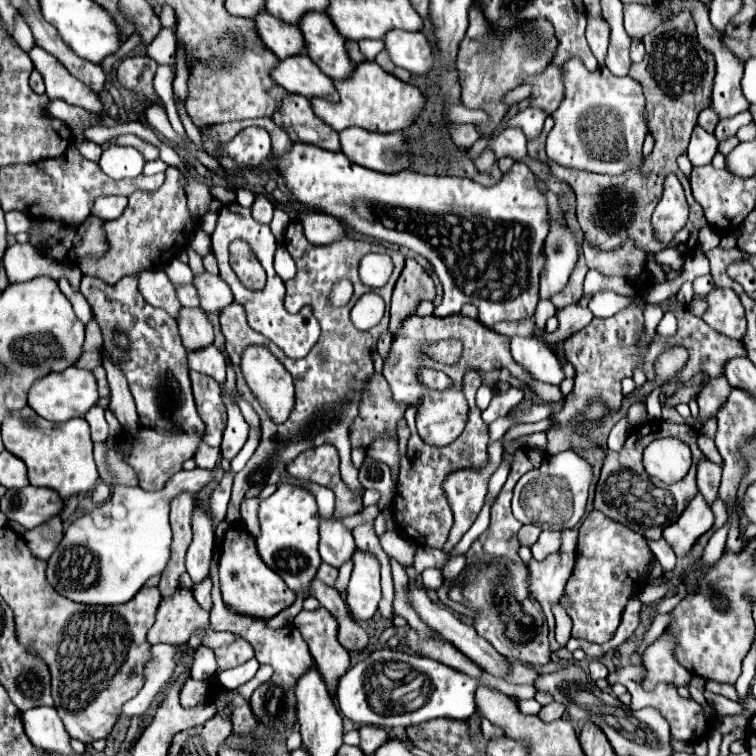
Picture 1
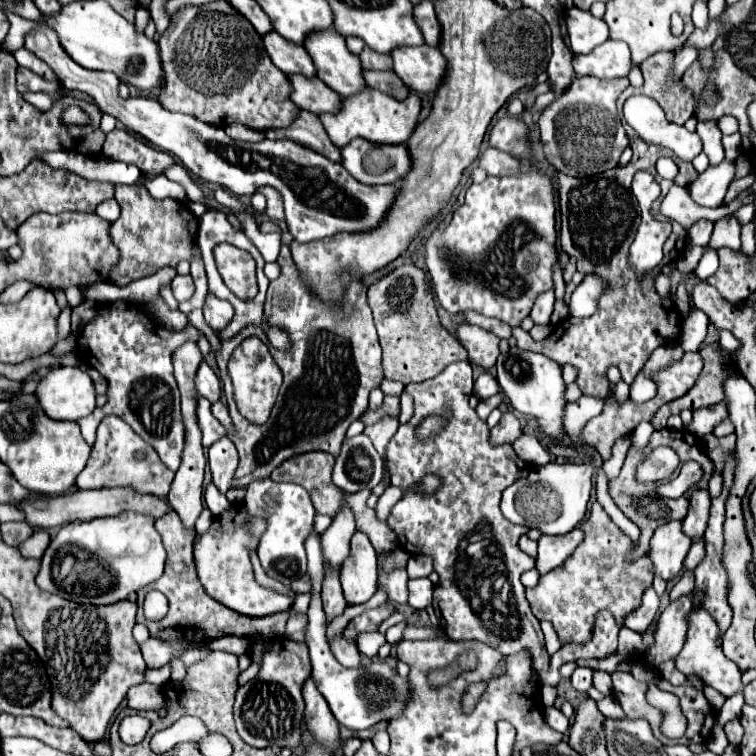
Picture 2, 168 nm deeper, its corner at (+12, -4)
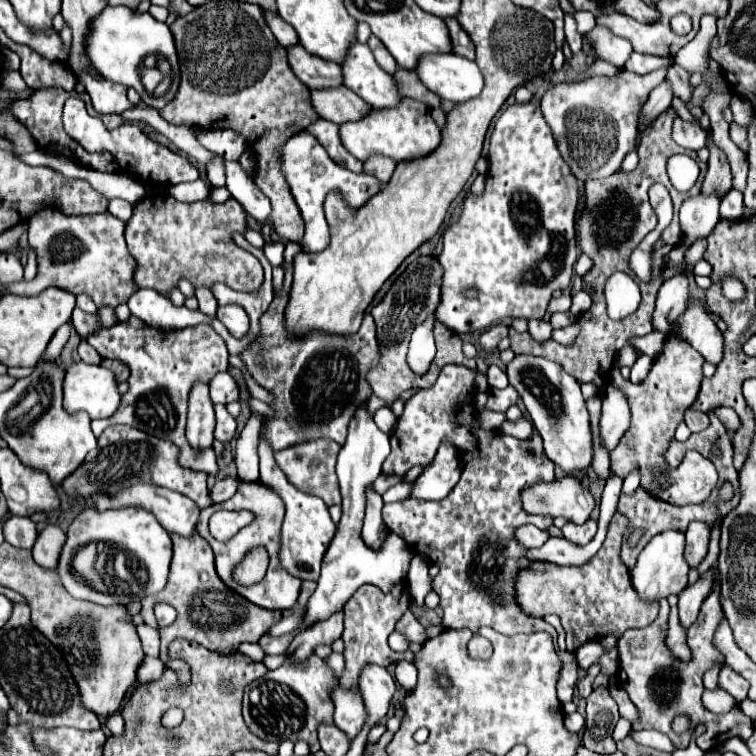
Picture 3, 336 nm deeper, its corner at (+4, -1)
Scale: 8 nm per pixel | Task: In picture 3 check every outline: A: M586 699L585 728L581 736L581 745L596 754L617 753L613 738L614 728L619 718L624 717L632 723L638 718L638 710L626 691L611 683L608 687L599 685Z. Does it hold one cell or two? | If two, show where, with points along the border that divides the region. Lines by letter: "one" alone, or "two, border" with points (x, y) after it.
A: two, border (607, 687), (609, 695), (617, 705), (617, 713), (620, 717)

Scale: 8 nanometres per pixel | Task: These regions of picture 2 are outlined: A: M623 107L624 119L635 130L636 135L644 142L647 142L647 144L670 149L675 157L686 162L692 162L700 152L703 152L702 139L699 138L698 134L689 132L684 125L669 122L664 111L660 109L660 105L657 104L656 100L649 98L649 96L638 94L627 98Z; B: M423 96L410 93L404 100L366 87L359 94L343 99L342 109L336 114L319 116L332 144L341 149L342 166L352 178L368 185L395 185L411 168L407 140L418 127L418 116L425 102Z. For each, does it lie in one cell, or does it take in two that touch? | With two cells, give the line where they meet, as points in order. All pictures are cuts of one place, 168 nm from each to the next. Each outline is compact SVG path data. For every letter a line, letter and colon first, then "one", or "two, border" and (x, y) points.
A: one
B: two, border (405, 143), (372, 143), (367, 139), (358, 137), (353, 138), (341, 149)

